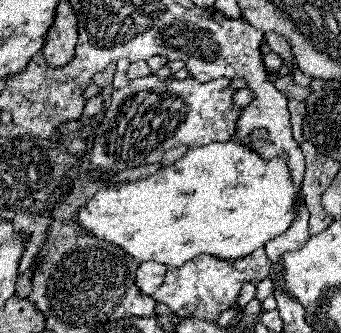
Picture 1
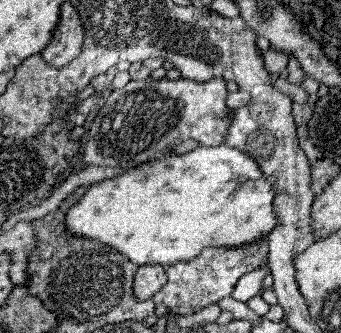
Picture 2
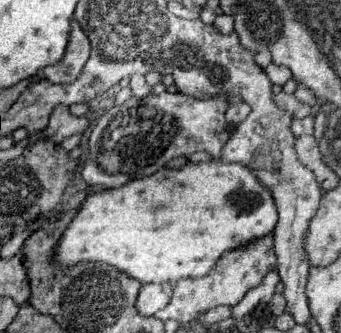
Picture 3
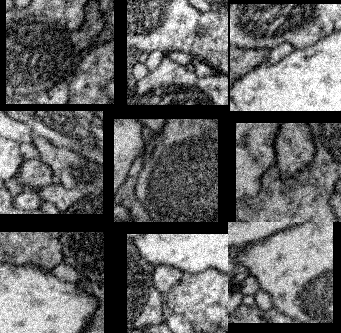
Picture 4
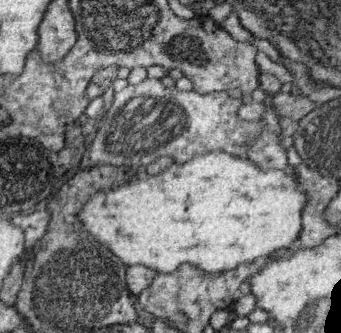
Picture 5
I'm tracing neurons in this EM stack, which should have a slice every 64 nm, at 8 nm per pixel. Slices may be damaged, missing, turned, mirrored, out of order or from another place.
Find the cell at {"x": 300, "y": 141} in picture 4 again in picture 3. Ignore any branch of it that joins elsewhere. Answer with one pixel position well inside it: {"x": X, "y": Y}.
{"x": 71, "y": 67}

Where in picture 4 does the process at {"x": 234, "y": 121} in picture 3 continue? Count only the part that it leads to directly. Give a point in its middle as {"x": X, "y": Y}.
{"x": 24, "y": 201}

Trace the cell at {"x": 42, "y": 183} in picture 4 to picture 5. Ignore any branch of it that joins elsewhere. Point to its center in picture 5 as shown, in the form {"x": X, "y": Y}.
{"x": 268, "y": 83}

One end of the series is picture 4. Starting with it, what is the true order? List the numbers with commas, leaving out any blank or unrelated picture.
4, 5, 1, 2, 3

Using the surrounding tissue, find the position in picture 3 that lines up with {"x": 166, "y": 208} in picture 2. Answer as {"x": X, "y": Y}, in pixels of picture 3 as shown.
{"x": 172, "y": 223}

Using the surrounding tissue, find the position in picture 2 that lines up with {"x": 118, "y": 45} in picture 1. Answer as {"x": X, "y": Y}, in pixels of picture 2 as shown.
{"x": 122, "y": 48}

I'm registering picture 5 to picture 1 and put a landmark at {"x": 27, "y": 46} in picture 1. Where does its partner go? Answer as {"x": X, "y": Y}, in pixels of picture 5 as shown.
{"x": 22, "y": 43}

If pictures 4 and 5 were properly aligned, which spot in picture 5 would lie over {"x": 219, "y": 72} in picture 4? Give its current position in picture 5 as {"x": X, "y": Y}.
{"x": 201, "y": 89}

